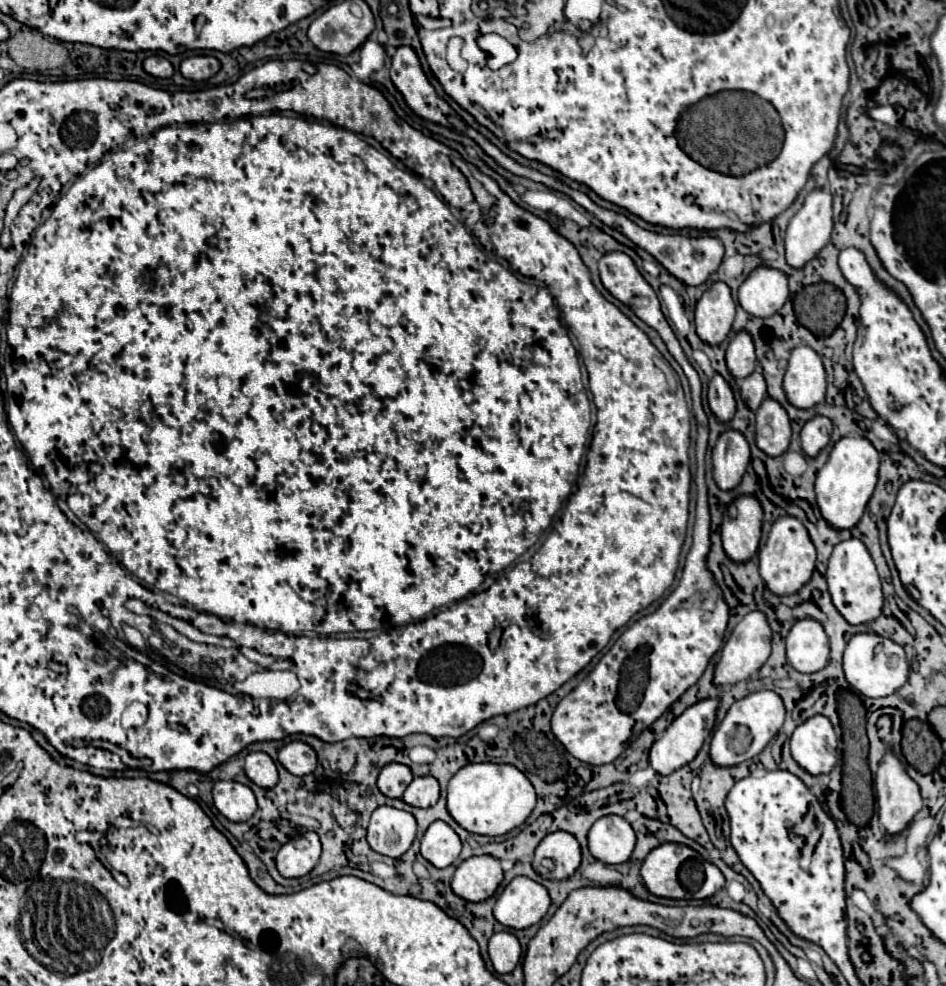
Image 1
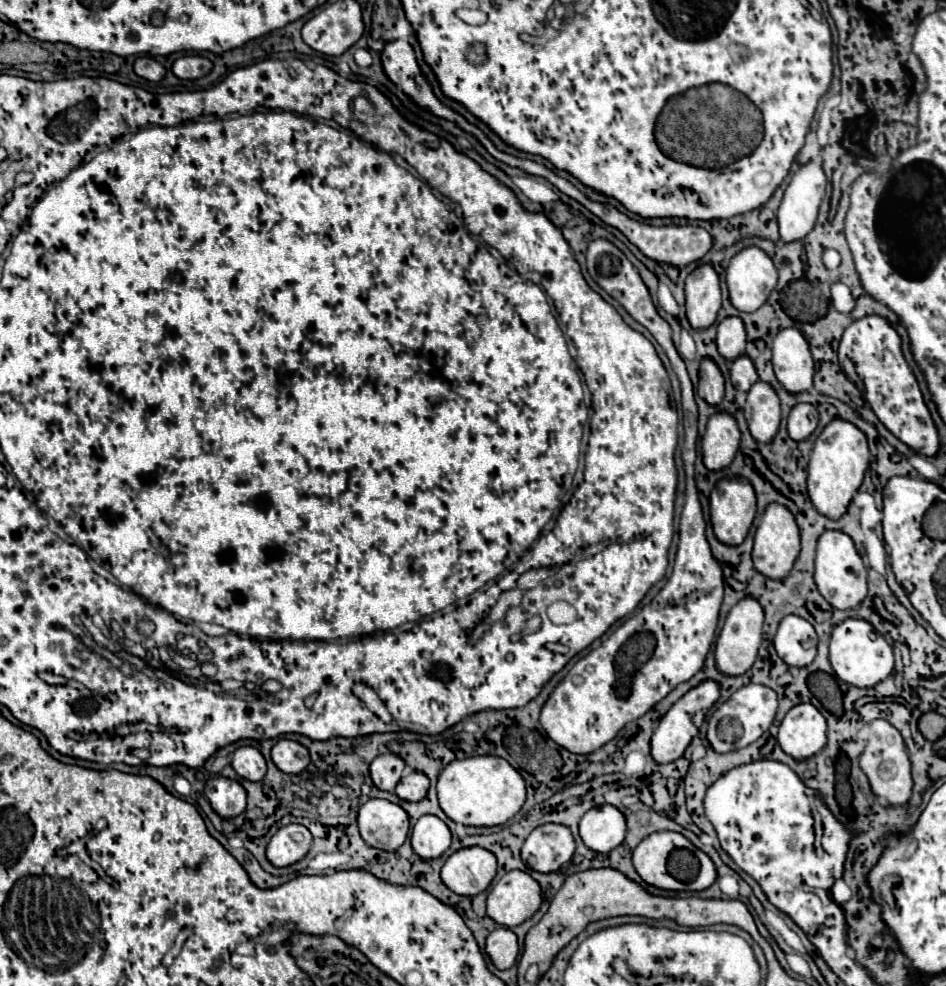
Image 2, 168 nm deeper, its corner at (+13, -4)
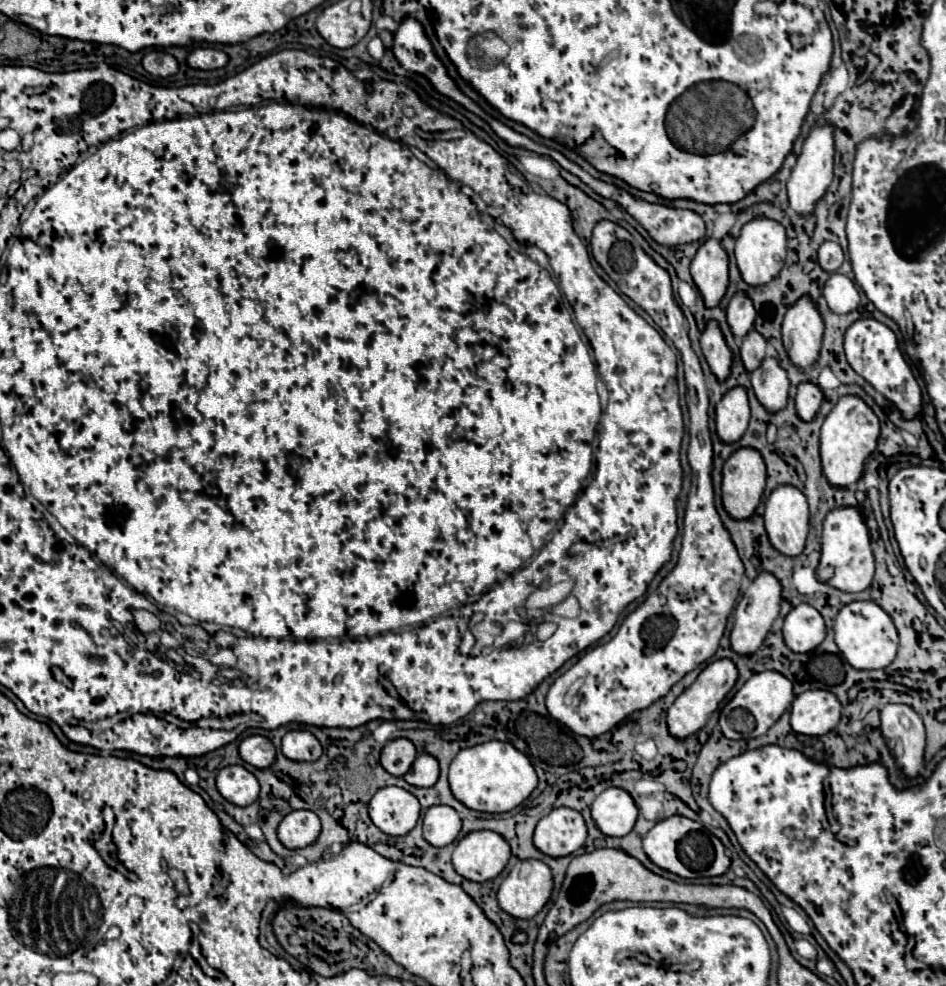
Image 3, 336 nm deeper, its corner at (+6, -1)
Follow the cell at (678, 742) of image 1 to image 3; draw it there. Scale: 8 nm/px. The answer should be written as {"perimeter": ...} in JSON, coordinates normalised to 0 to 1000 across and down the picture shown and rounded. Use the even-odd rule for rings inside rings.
{"perimeter":[[[760,667],[754,669],[752,673],[747,673],[741,684],[737,686],[737,690],[714,710],[714,714],[707,718],[705,722],[705,734],[707,734],[707,742],[716,748],[724,748],[728,744],[735,744],[737,740],[741,740],[749,726],[758,720],[758,716],[762,714],[762,710],[771,704],[771,700],[777,696],[779,692],[779,677],[771,667]]]}

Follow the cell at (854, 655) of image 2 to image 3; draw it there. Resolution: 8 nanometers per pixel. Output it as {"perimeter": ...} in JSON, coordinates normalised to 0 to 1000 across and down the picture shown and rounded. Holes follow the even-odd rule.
{"perimeter":[[[904,609],[893,613],[883,629],[883,651],[893,665],[893,669],[906,680],[927,680],[938,677],[948,663],[948,637],[942,625],[923,609]]]}

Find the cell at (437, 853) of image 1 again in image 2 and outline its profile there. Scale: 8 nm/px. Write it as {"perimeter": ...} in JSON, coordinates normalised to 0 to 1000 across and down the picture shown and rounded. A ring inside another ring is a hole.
{"perimeter":[[[448,827],[436,841],[436,861],[446,871],[463,871],[476,859],[478,847],[469,833]]]}

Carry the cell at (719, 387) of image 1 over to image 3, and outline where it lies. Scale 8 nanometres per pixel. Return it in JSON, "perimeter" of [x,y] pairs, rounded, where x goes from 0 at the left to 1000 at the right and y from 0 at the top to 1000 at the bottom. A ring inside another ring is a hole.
{"perimeter":[[[749,325],[745,335],[741,337],[741,355],[754,379],[760,385],[766,385],[773,375],[773,355],[758,325]]]}

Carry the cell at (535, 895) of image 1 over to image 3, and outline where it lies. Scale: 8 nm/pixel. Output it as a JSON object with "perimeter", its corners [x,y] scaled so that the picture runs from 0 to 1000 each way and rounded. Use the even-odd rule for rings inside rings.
{"perimeter":[[[549,872],[530,895],[527,919],[544,931],[563,931],[581,914],[585,903],[582,880],[572,872]]]}

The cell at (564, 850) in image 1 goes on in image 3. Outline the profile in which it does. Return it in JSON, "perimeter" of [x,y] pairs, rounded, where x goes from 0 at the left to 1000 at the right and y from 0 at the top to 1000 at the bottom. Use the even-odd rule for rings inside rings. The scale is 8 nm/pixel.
{"perimeter":[[[585,819],[566,840],[566,858],[585,870],[601,868],[616,858],[621,836],[606,819]]]}

